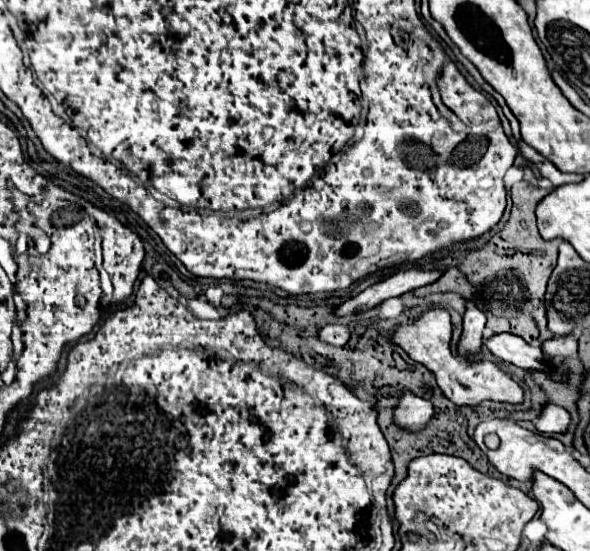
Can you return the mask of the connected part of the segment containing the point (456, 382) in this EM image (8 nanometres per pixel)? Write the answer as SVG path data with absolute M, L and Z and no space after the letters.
M432 308L432 310L424 312L416 322L396 326L394 330L388 332L388 338L394 346L402 348L408 356L412 356L414 362L418 362L426 370L430 370L434 374L436 384L442 390L442 394L456 406L478 406L486 400L522 404L522 400L524 400L524 392L522 392L520 384L514 382L506 372L502 372L494 362L490 362L490 360L472 362L468 358L452 354L452 350L450 350L452 322L450 322L448 310L444 310L444 308Z

